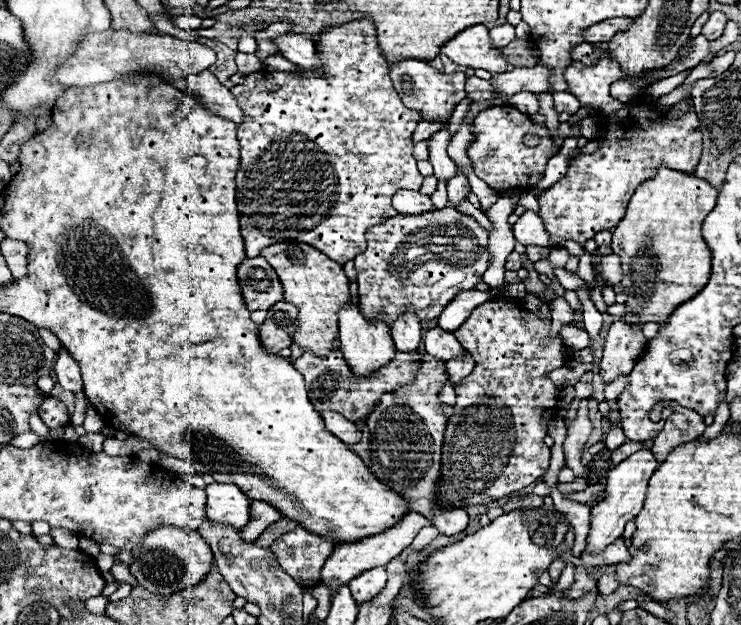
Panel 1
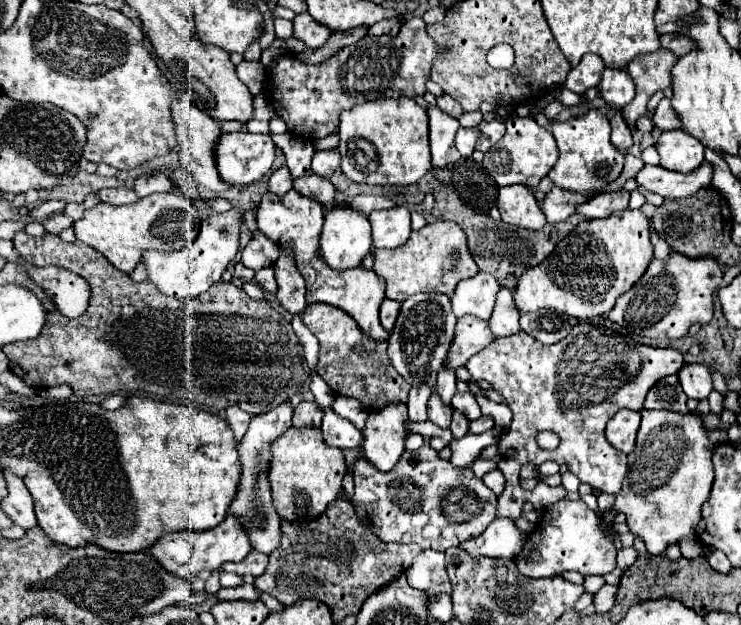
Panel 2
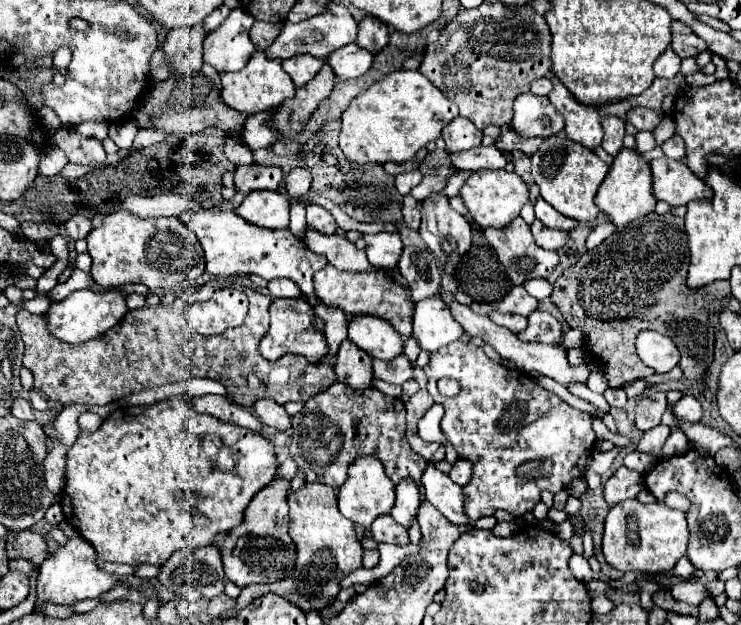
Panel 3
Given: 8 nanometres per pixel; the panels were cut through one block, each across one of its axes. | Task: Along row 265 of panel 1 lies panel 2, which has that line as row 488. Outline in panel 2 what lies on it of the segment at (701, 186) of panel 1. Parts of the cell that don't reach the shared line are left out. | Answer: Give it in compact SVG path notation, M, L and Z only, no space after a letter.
M642 410L642 424L636 438L634 452L628 454L628 474L626 484L616 494L614 510L626 514L626 524L634 536L646 542L650 554L662 554L668 544L678 542L684 536L696 532L702 504L708 500L714 468L712 468L712 444L708 440L706 426L698 414L678 414L670 410Z

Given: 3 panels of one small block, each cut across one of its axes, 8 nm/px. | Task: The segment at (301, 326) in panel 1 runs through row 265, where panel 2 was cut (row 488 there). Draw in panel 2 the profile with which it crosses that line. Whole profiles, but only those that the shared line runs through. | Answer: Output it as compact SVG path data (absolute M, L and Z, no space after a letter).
M288 428L280 440L270 444L272 460L270 460L270 492L274 492L274 508L278 508L280 518L286 520L308 520L326 510L340 488L342 476L346 472L344 454L340 448L330 448L322 440L320 428L304 428L298 432L296 428Z

